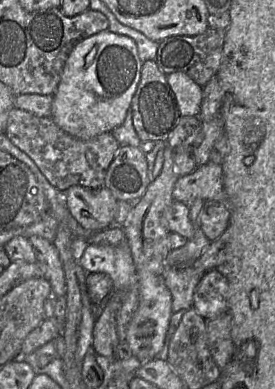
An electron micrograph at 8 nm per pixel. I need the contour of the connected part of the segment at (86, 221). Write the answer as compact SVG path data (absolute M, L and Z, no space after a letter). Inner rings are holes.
M73 186L65 192L65 199L71 216L89 232L105 230L114 222L118 201L105 187Z

